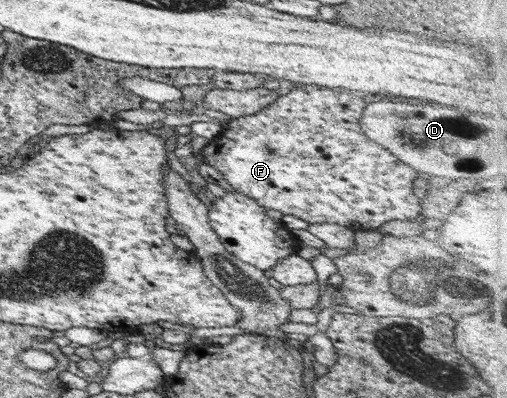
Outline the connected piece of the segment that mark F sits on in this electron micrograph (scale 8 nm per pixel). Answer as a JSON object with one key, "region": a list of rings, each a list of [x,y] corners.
{"region":[[[306,87],[290,88],[286,94],[279,95],[275,102],[260,110],[257,114],[240,116],[229,119],[222,126],[222,130],[207,142],[200,150],[202,162],[213,166],[219,174],[225,179],[225,182],[233,187],[239,194],[252,198],[259,206],[264,209],[277,210],[282,215],[293,215],[308,224],[333,223],[342,227],[351,229],[377,229],[383,222],[389,220],[416,219],[419,216],[419,202],[417,197],[412,194],[413,179],[419,176],[419,173],[409,165],[399,161],[391,152],[381,147],[381,145],[365,137],[359,129],[357,119],[361,116],[366,104],[361,95],[351,90],[328,89],[327,87],[309,89]]]}

